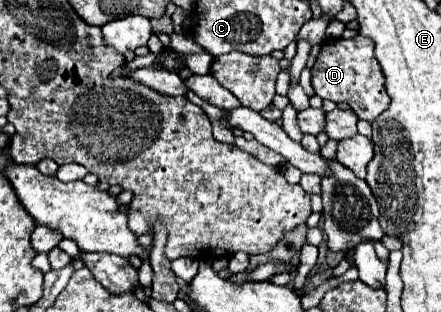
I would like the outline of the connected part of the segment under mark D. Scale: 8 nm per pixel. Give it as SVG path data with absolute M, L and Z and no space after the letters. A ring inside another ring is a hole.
M357 35L353 39L329 39L321 45L321 53L311 67L311 83L315 93L321 99L331 99L335 103L347 103L359 119L373 121L379 117L391 103L385 91L383 71L373 55L373 43L369 39Z

